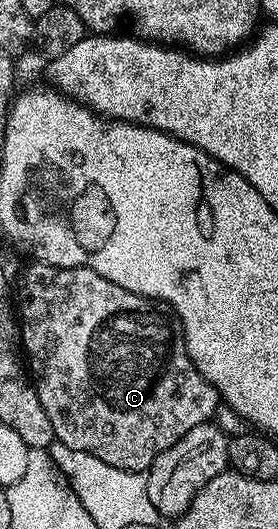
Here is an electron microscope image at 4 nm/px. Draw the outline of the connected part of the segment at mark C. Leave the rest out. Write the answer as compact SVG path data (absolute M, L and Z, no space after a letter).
M34 262L26 270L26 275L22 278L22 314L20 310L20 341L25 357L28 359L28 370L32 375L34 389L40 396L40 404L44 404L44 412L48 412L48 420L52 420L52 428L57 441L68 444L68 448L76 448L80 452L88 452L92 456L96 456L100 460L104 460L104 464L112 464L112 468L120 468L121 470L137 470L139 472L149 471L150 465L156 460L156 456L160 456L168 448L172 448L172 444L176 444L188 432L192 432L192 428L196 428L200 424L211 421L214 417L215 410L220 405L218 390L214 385L203 376L194 366L194 361L188 356L186 351L186 338L182 334L182 324L178 320L178 315L174 313L171 307L167 306L161 300L155 300L153 297L145 298L136 292L128 292L125 286L120 284L112 284L110 278L105 278L96 273L92 268L88 268L84 264L76 266L55 266L49 262Z

